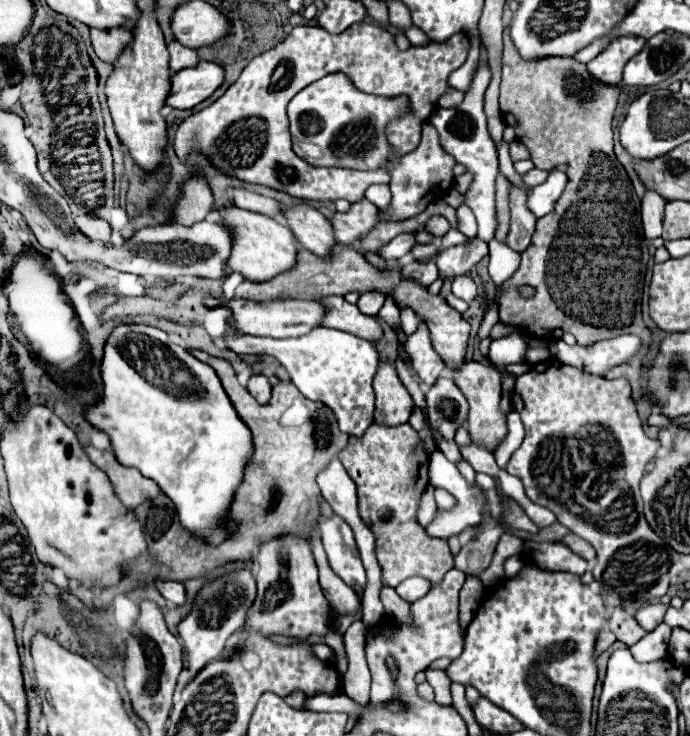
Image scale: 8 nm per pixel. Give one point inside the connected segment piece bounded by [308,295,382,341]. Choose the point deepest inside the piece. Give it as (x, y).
(338, 314)

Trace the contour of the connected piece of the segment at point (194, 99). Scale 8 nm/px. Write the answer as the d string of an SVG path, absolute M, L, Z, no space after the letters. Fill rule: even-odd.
M200 61L196 67L180 69L170 77L170 93L166 105L172 109L192 109L210 97L224 79L224 69L216 63Z

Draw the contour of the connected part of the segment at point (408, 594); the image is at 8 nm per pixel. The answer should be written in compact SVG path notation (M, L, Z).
M411 577L399 584L395 590L404 600L412 603L416 599L420 599L428 593L431 584L428 580L422 577Z

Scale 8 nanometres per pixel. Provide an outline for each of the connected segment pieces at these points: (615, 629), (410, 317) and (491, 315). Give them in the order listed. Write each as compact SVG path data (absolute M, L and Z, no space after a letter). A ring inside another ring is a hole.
M614 609L608 627L610 627L612 633L618 637L618 641L626 643L628 647L632 647L634 643L638 643L638 641L648 633L648 631L644 631L644 629L636 623L634 615L630 615L630 613L624 611L624 609Z
M403 309L400 313L401 326L404 327L404 333L406 333L406 335L414 333L414 331L416 331L416 327L418 327L418 318L415 313L411 309Z
M494 298L489 311L485 314L484 319L478 331L479 340L482 341L489 336L492 327L499 321L498 303Z

